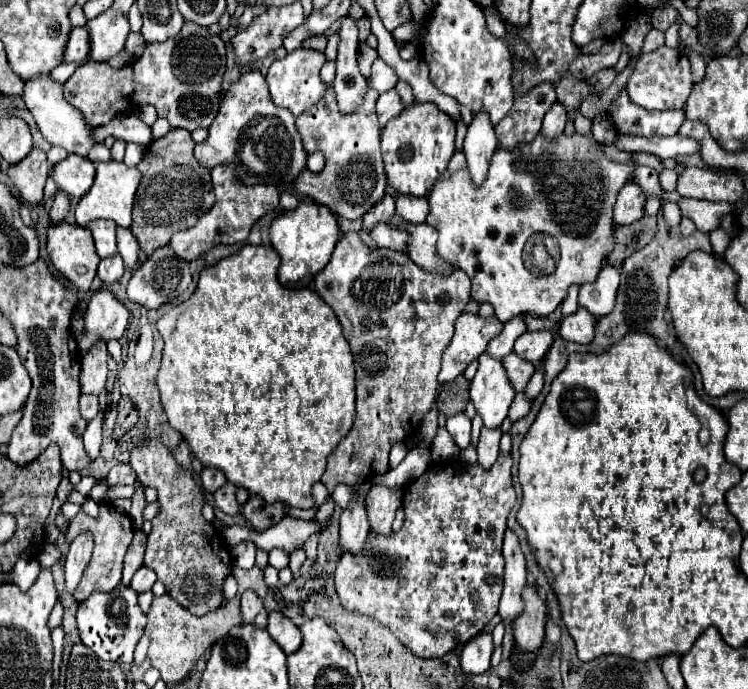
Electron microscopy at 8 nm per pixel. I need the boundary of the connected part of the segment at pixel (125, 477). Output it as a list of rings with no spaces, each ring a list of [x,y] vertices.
[[[117,464],[111,468],[107,484],[137,484],[137,474],[129,464]]]

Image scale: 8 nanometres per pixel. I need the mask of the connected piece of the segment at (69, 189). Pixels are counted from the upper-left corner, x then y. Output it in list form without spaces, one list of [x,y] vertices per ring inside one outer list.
[[[69,154],[63,162],[59,162],[53,170],[53,178],[61,190],[65,190],[73,198],[81,198],[93,186],[95,164],[89,158],[81,158]]]

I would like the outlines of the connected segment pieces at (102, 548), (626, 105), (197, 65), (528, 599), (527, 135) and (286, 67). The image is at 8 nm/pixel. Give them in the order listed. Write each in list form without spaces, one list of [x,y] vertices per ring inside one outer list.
[[[101,504],[99,506],[99,518],[91,518],[89,514],[85,514],[83,510],[71,520],[69,532],[67,536],[79,536],[81,532],[91,532],[95,538],[95,546],[93,546],[93,556],[91,562],[85,568],[85,576],[81,578],[81,582],[75,588],[75,600],[83,602],[83,598],[87,598],[87,594],[91,594],[93,590],[111,590],[121,582],[121,570],[123,570],[123,558],[125,552],[131,544],[133,538],[133,522],[129,516],[119,514],[113,506],[109,504]]]
[[[623,88],[609,110],[613,124],[623,134],[637,134],[637,136],[673,136],[685,122],[685,110],[667,110],[667,112],[649,112],[641,106],[635,106]]]
[[[185,22],[185,28],[181,30],[181,38],[177,36],[165,44],[147,44],[143,56],[121,70],[111,68],[107,62],[89,62],[81,66],[65,82],[65,98],[83,114],[89,126],[107,124],[117,114],[117,110],[127,112],[143,104],[153,104],[157,108],[157,114],[167,116],[173,128],[185,128],[193,132],[197,128],[209,128],[211,122],[215,120],[215,114],[219,112],[219,96],[225,92],[225,88],[221,86],[225,64],[227,64],[227,48],[225,42],[219,38],[219,34],[211,34],[207,26]]]
[[[527,584],[521,592],[521,598],[525,602],[523,614],[513,620],[513,632],[515,642],[523,650],[539,650],[545,638],[545,618],[547,618],[547,606],[539,598],[537,588]]]
[[[541,82],[527,94],[513,92],[511,112],[503,118],[503,122],[495,126],[499,144],[511,148],[521,142],[531,142],[541,130],[543,116],[555,102],[557,96],[551,82]]]
[[[303,48],[287,54],[283,60],[275,60],[267,74],[269,92],[271,92],[271,100],[275,102],[275,106],[289,108],[295,116],[311,108],[327,90],[327,86],[319,78],[319,70],[323,64],[325,64],[325,54],[315,52],[315,50],[303,50]]]

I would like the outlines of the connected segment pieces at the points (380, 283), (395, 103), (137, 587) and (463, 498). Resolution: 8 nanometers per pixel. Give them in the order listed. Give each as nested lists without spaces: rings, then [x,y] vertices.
[[[347,232],[337,242],[331,262],[315,276],[313,288],[335,310],[345,338],[351,344],[357,370],[357,412],[353,428],[329,456],[327,470],[321,478],[327,490],[333,492],[337,484],[351,486],[359,476],[369,478],[387,472],[393,442],[405,442],[405,438],[419,428],[435,400],[441,356],[453,338],[455,320],[471,300],[471,282],[463,270],[457,270],[451,278],[431,278],[431,274],[419,270],[407,254],[385,248],[371,250],[357,232]]]
[[[389,90],[389,92],[383,92],[377,100],[377,116],[379,116],[379,126],[383,128],[389,120],[393,120],[399,112],[403,110],[403,102],[397,94],[397,90]]]
[[[141,566],[141,568],[135,572],[133,580],[131,580],[131,588],[133,588],[135,592],[143,592],[143,590],[151,590],[151,586],[153,586],[155,582],[157,582],[155,572],[153,572],[151,568],[147,568],[147,566]]]
[[[499,454],[499,458],[495,460],[495,464],[489,470],[481,468],[479,464],[465,466],[459,458],[431,464],[431,468],[427,468],[417,480],[407,484],[407,490],[405,490],[405,496],[403,496],[405,522],[403,522],[401,530],[393,532],[391,536],[369,532],[369,538],[365,542],[363,552],[359,552],[359,554],[341,552],[341,556],[337,558],[335,588],[337,588],[337,594],[339,594],[341,602],[343,602],[343,606],[347,610],[357,610],[361,614],[367,614],[373,620],[377,620],[383,626],[387,626],[419,658],[441,658],[449,650],[453,650],[455,646],[467,644],[471,638],[475,638],[489,624],[489,620],[499,610],[499,598],[501,598],[501,588],[503,588],[503,584],[501,584],[503,582],[501,544],[503,544],[503,534],[505,534],[505,528],[507,528],[507,514],[513,508],[513,504],[515,504],[515,488],[513,488],[513,482],[511,482],[511,456],[509,454]]]

